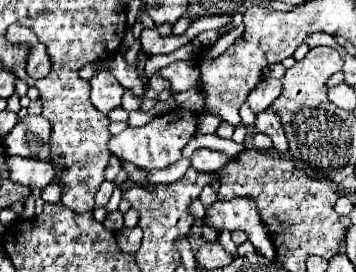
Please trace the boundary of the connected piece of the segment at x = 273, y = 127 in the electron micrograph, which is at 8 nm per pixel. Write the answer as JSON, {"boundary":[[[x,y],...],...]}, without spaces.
{"boundary":[[[272,107],[256,113],[254,127],[256,127],[256,131],[264,131],[266,135],[272,135],[276,153],[286,153],[288,151],[288,141],[286,141],[286,135],[284,135],[284,127],[280,123],[278,113]]]}

